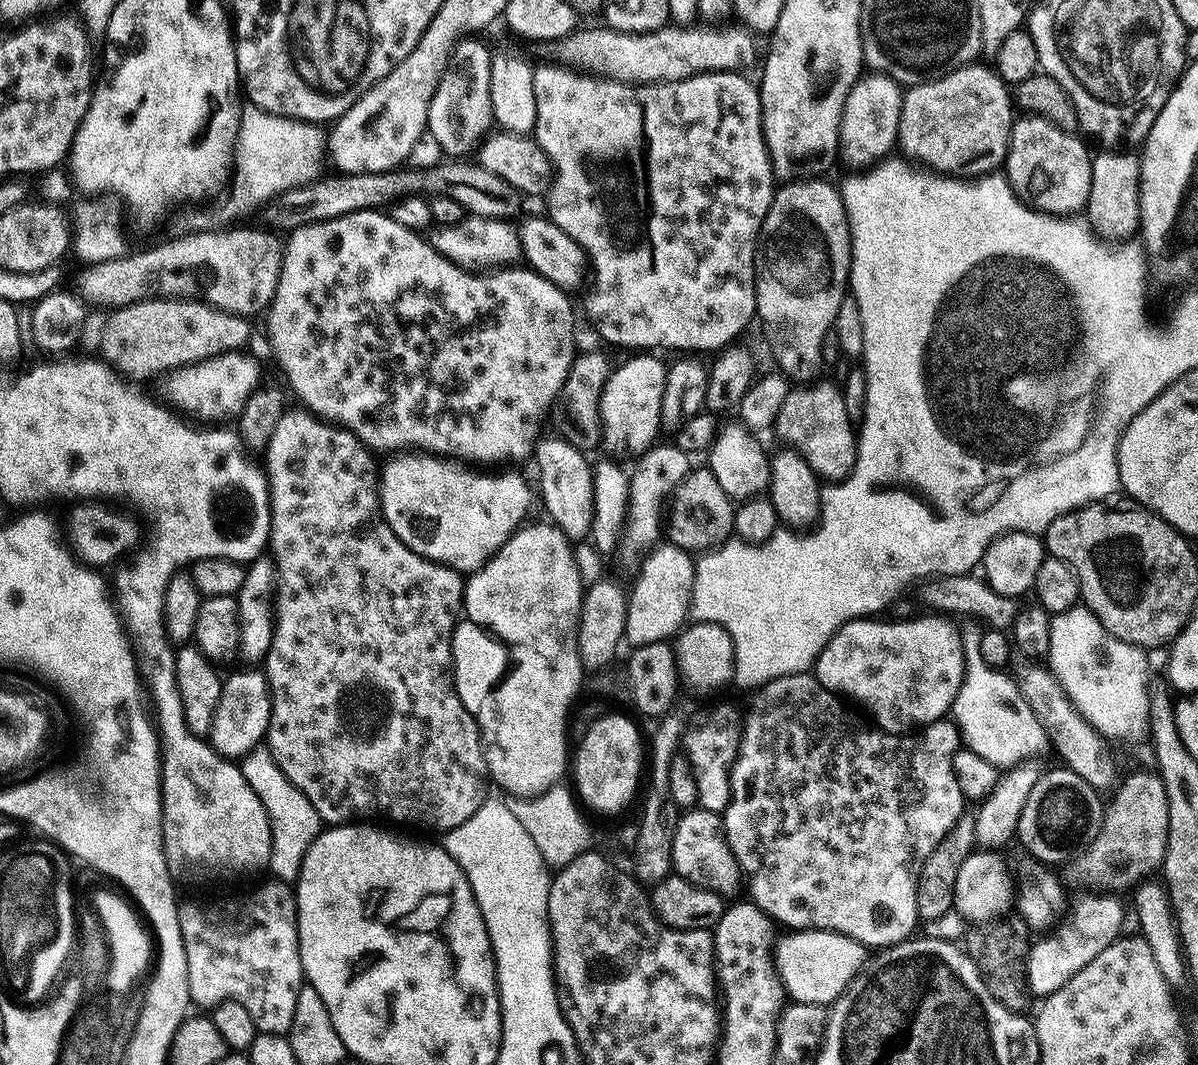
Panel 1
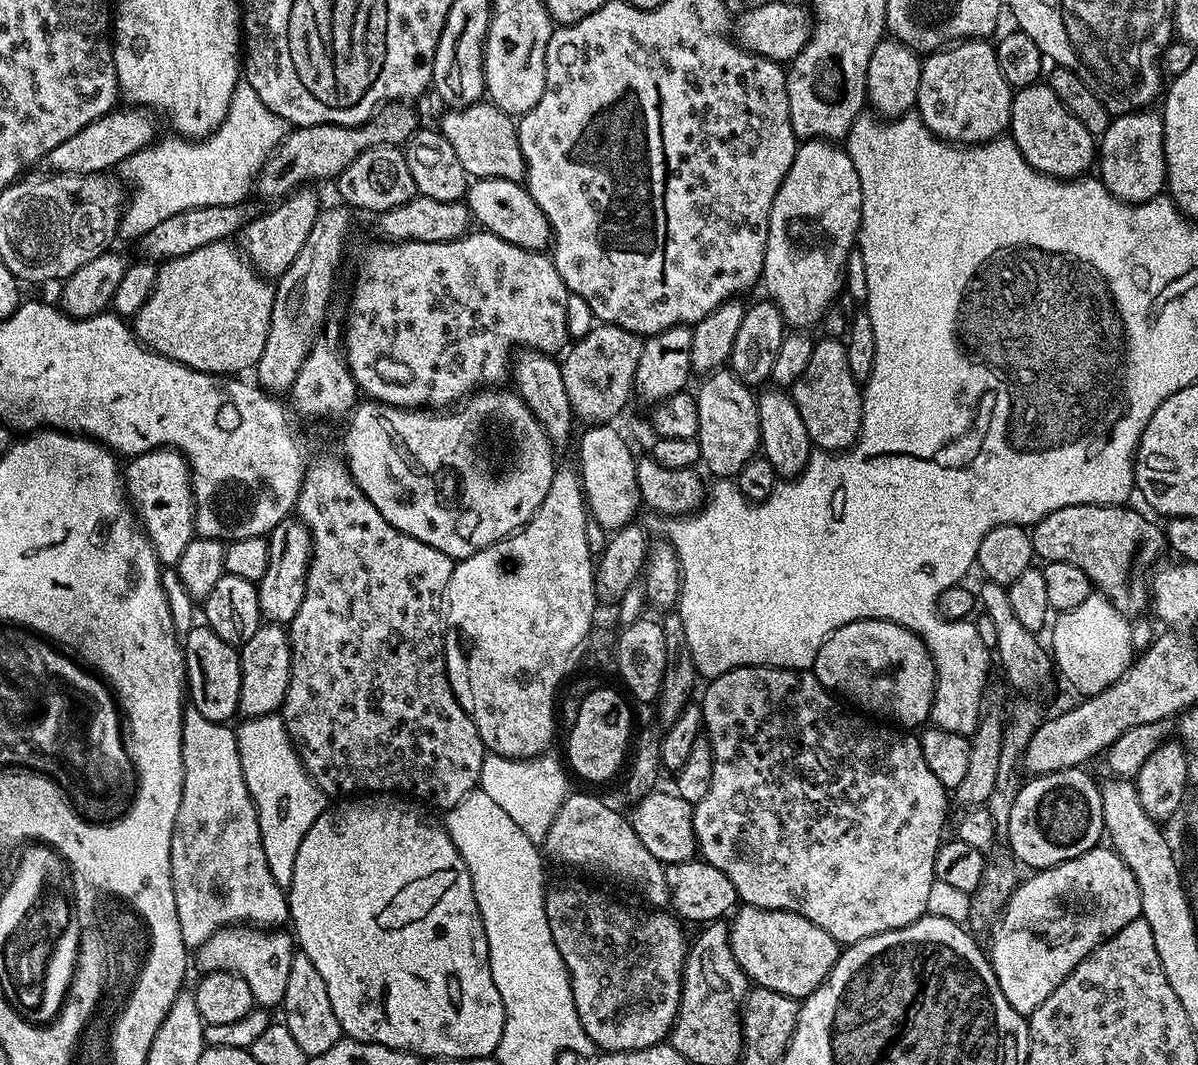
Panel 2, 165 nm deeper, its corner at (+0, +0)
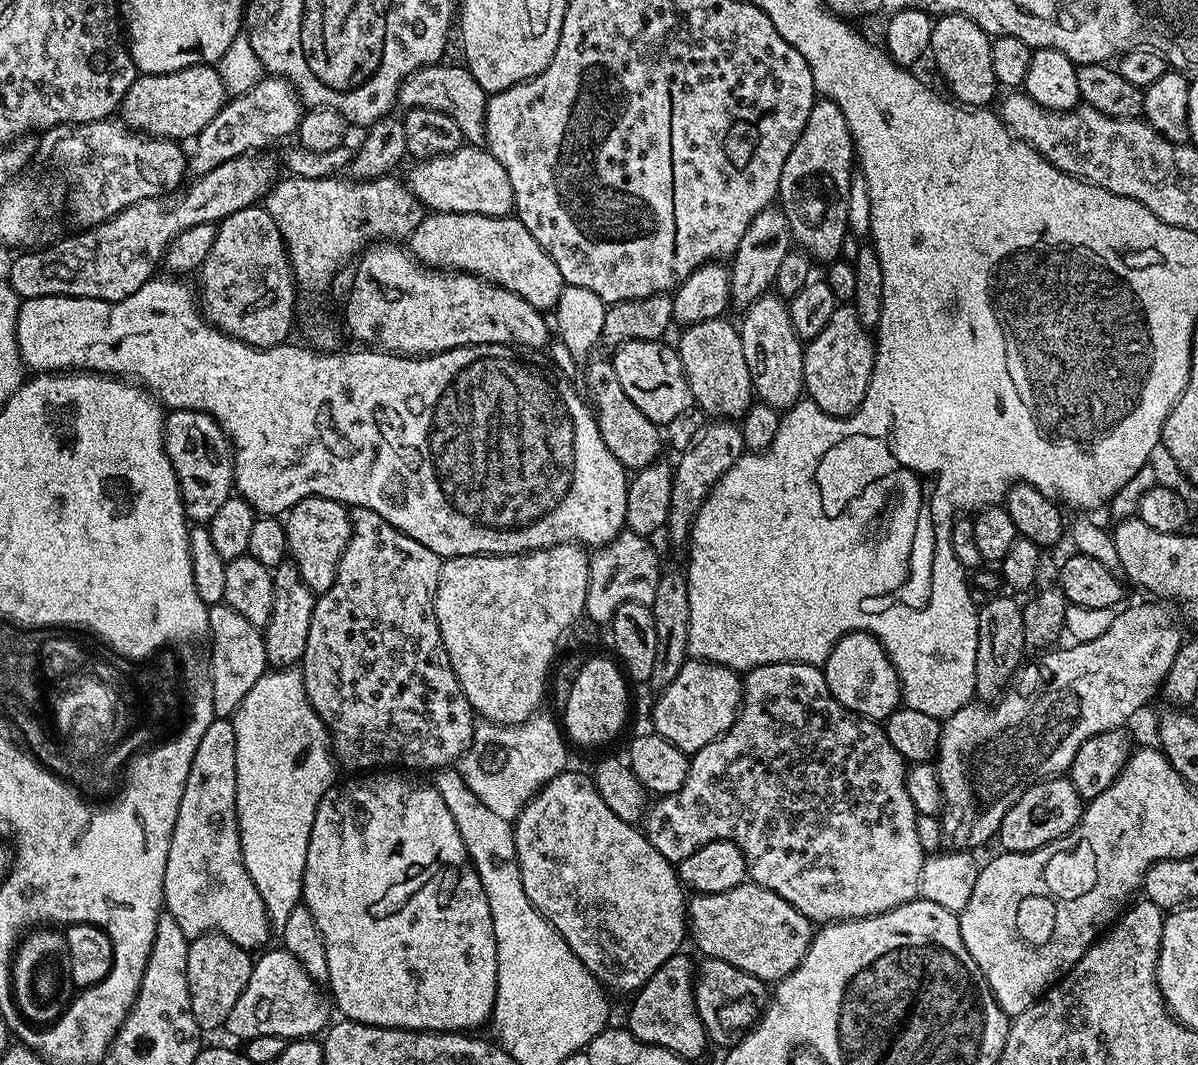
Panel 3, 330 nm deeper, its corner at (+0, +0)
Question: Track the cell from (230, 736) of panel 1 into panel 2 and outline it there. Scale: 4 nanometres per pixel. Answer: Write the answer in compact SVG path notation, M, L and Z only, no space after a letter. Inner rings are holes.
M271 622L261 623L258 630L254 630L254 635L250 637L250 642L239 645L238 651L240 653L240 665L242 666L242 690L240 691L240 711L239 715L244 718L251 718L254 716L271 716L281 711L284 699L286 698L286 690L290 682L290 670L292 669L292 643L288 641L288 628L273 624Z

